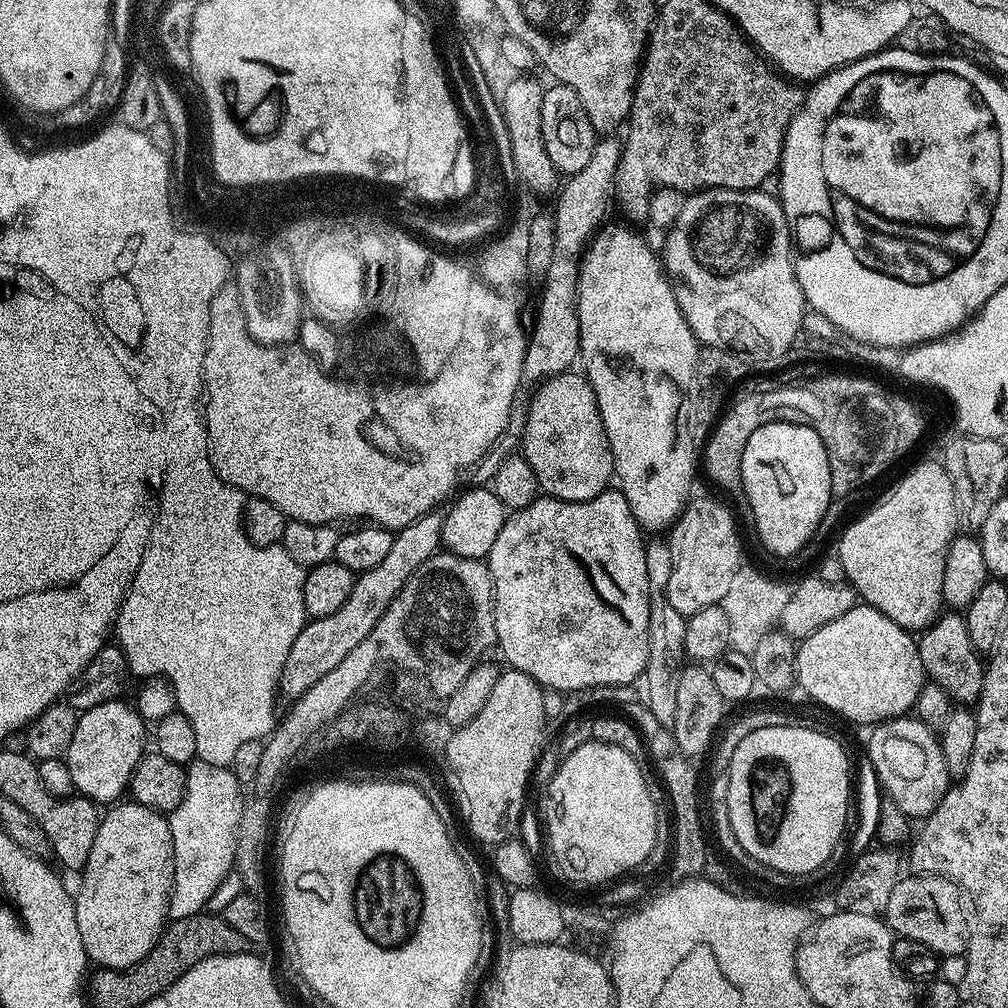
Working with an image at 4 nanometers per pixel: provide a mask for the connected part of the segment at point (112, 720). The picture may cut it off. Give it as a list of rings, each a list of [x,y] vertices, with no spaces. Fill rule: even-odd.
[[[123,699],[111,700],[79,713],[74,738],[70,738],[66,753],[66,763],[70,778],[74,778],[76,792],[100,806],[111,805],[123,797],[120,795],[128,792],[128,783],[132,780],[134,770],[146,754],[146,722],[131,703],[124,703]]]

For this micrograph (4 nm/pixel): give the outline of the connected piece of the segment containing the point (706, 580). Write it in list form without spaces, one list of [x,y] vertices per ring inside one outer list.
[[[693,497],[677,516],[667,541],[673,559],[667,582],[667,596],[672,607],[690,617],[706,606],[720,604],[742,564],[738,530],[731,512],[714,498]]]

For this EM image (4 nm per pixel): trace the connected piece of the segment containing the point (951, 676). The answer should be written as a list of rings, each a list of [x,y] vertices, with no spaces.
[[[948,610],[937,616],[933,624],[919,633],[916,649],[925,673],[933,683],[941,684],[957,705],[972,706],[979,701],[986,664],[970,640],[967,619],[959,611]]]

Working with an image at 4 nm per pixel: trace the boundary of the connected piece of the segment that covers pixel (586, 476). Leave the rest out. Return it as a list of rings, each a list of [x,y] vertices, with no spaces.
[[[569,370],[551,376],[531,393],[522,455],[538,478],[541,493],[554,500],[581,504],[609,491],[608,483],[614,480],[612,451],[587,376]]]

